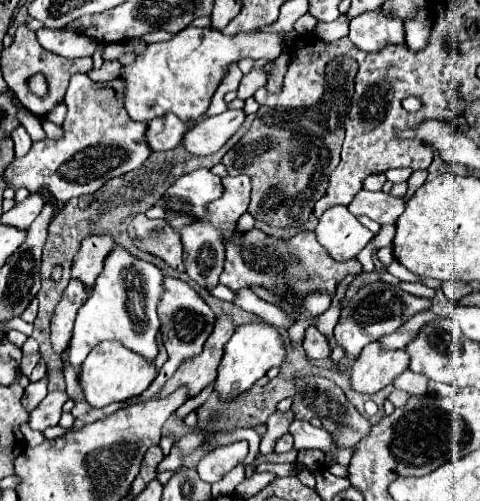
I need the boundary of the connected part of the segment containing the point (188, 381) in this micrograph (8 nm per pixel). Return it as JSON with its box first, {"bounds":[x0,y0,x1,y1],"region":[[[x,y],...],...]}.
{"bounds":[157,317,235,399],"region":[[[221,317],[215,323],[213,333],[205,341],[201,355],[185,359],[179,365],[179,369],[175,371],[175,375],[161,387],[161,391],[157,393],[157,399],[171,395],[179,387],[187,387],[187,397],[193,399],[201,389],[211,385],[217,375],[219,359],[223,357],[223,347],[229,341],[229,337],[233,335],[233,331],[235,331],[235,327],[233,327],[231,319]]]}

